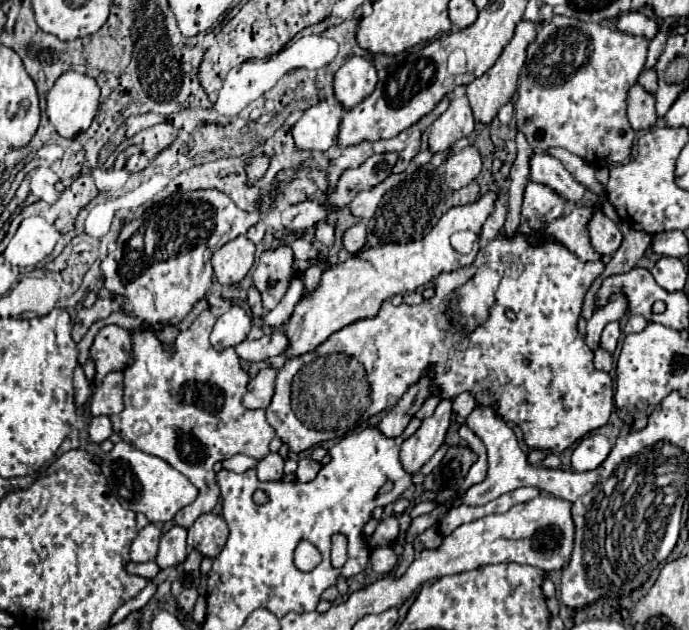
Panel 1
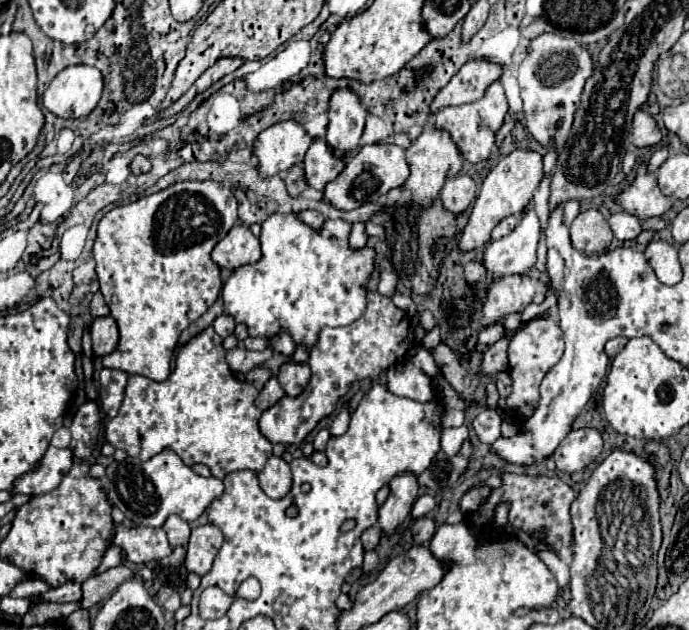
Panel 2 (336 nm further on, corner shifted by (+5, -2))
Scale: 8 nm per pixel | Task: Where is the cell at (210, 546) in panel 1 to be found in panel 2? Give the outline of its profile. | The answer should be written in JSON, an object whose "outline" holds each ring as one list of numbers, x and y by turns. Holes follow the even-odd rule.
{"outline":[[207,523,203,527,197,527,191,531,191,539,187,545,187,555,185,555,185,567,191,573,205,575,211,565,213,557,223,545,223,533,219,527]]}

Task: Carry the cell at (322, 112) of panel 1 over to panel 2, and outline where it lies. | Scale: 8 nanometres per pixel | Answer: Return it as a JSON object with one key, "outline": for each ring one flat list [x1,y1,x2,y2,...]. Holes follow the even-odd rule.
{"outline":[[293,119,271,125,255,139,255,155,259,159,259,171,263,177,277,175,301,163,313,137,305,127]]}

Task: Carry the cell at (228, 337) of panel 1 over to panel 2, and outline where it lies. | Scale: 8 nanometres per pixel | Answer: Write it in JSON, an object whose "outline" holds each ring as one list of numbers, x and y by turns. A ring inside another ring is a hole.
{"outline":[[219,315,219,317,215,319,213,327,215,327,215,331,225,339,227,335,233,333,233,329,235,329,235,319,233,319,231,315]]}

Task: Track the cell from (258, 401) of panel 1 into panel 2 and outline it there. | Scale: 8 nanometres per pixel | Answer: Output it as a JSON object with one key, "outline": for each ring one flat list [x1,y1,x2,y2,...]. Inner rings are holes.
{"outline":[[271,377,271,379,265,383,265,387,261,389,259,397,257,397,257,407,259,407,261,411,265,411,265,409,269,409,271,405,275,405,283,395,285,395,285,391,283,391,281,383,277,381,277,377]]}

